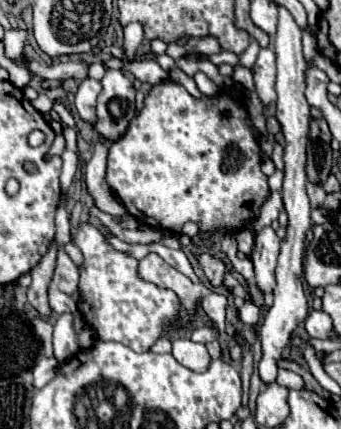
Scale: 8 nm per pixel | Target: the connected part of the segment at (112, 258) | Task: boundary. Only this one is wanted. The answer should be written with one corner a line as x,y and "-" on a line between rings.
89,221
79,223
75,243
83,253
83,263
79,267
81,299
77,307
83,321
93,327
99,341
119,341
133,351
149,351
161,335
177,329
175,321
179,319
181,309
179,297
171,289
143,281
135,257
113,249
103,231

